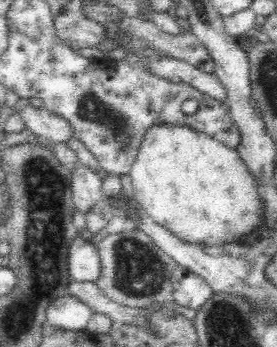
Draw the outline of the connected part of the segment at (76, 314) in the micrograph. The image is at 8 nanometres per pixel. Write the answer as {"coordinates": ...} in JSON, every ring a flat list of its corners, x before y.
{"coordinates":[[63,295,55,299,46,313,47,325,58,327,63,331,85,330,93,312,88,305,73,295]]}

